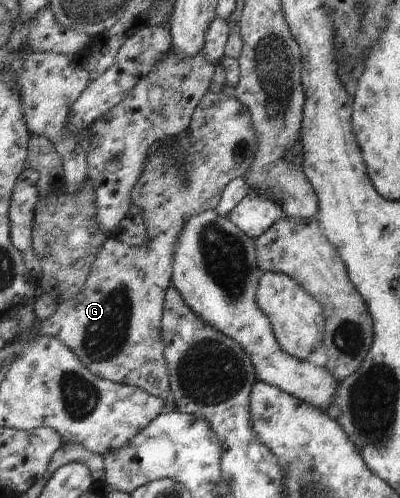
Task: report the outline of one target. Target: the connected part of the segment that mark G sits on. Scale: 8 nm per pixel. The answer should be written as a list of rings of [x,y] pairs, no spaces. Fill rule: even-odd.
[[[222,92],[211,93],[201,97],[194,110],[189,134],[193,138],[189,162],[173,162],[172,156],[165,156],[165,150],[159,150],[146,157],[144,170],[135,183],[131,193],[131,201],[142,205],[142,216],[147,230],[147,242],[141,246],[127,246],[114,238],[109,238],[91,264],[90,277],[84,291],[72,301],[59,303],[57,311],[46,320],[41,321],[39,334],[53,336],[63,342],[79,361],[101,379],[132,385],[141,388],[147,394],[161,398],[166,411],[175,410],[175,396],[171,394],[167,364],[164,361],[164,343],[162,340],[162,318],[164,317],[165,296],[172,287],[171,272],[173,252],[183,224],[201,212],[215,209],[221,200],[225,187],[238,178],[244,178],[251,162],[255,158],[257,140],[255,128],[251,120],[251,112],[235,97],[229,98]],[[201,139],[207,139],[207,150],[203,151]]]

